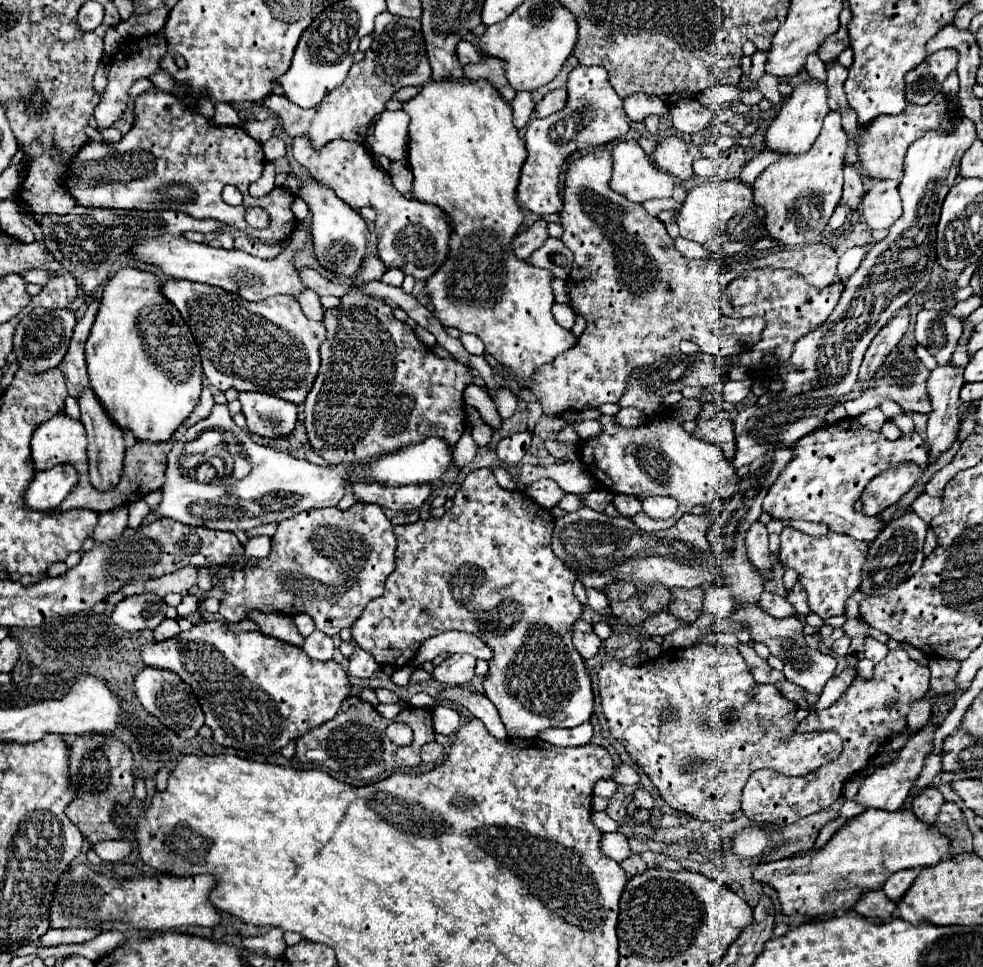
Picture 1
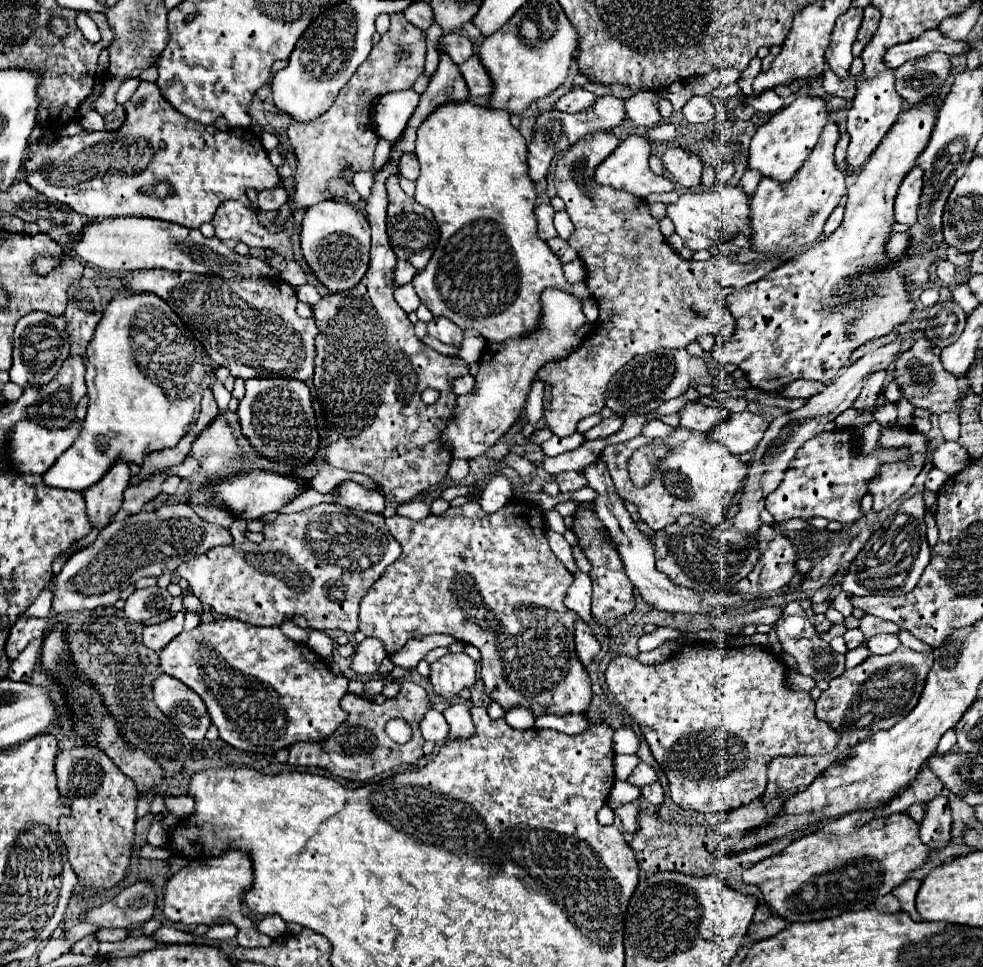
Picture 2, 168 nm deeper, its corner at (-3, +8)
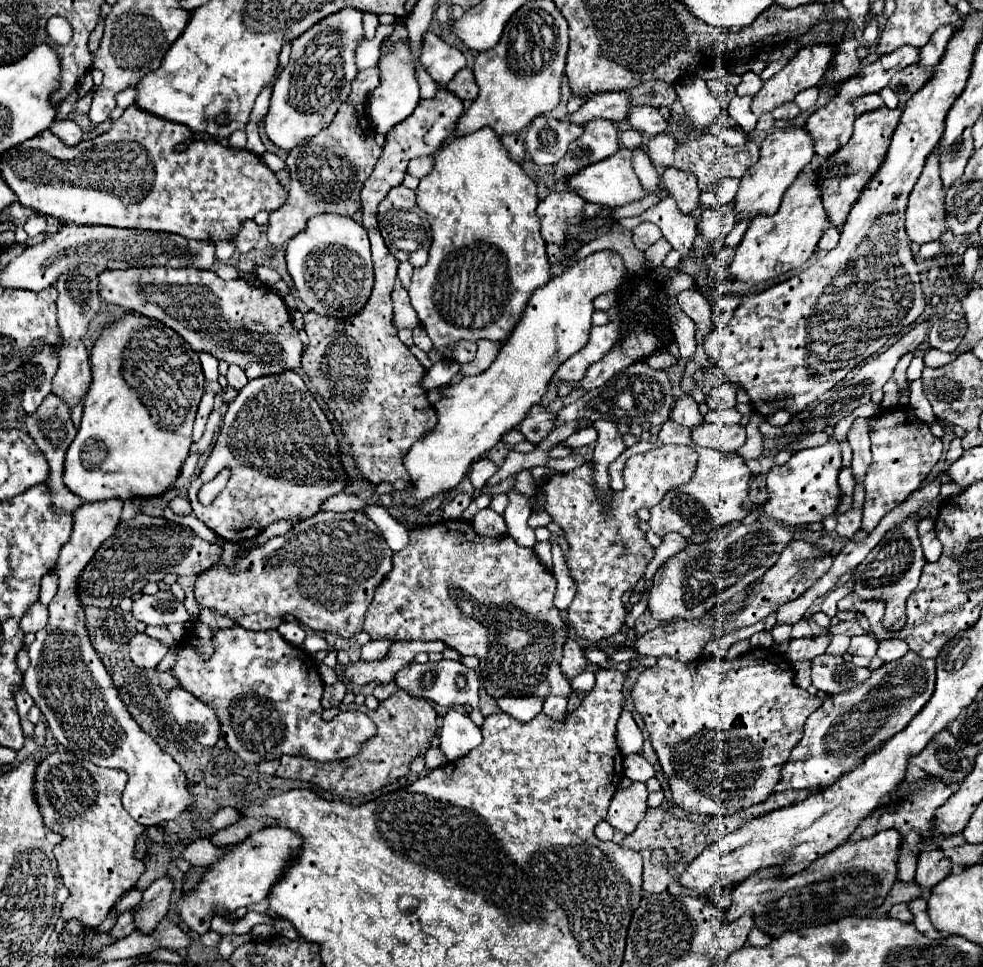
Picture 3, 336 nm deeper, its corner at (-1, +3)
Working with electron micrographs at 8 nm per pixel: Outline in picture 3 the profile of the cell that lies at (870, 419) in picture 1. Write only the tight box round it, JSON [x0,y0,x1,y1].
[836,483,864,539]

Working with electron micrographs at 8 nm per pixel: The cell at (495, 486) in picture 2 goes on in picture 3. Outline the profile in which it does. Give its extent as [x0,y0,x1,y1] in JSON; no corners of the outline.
[470,509,506,539]

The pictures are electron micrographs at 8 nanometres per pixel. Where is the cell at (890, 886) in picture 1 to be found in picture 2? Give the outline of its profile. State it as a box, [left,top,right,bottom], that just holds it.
[892,878,920,920]

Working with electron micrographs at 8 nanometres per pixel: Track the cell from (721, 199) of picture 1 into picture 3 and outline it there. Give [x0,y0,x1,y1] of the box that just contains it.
[618,197,698,257]

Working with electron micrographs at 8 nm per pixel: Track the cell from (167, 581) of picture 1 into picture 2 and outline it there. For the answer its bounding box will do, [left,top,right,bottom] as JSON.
[158,504,400,634]

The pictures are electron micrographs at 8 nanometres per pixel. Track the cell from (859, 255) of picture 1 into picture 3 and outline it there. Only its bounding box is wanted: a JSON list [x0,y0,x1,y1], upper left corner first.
[918,241,942,259]

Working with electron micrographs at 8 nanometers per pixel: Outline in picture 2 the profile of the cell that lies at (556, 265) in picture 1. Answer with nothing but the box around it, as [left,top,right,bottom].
[548,236,578,262]

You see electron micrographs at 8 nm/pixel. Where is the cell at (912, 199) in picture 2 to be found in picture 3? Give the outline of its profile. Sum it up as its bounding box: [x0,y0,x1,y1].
[906,149,946,245]

